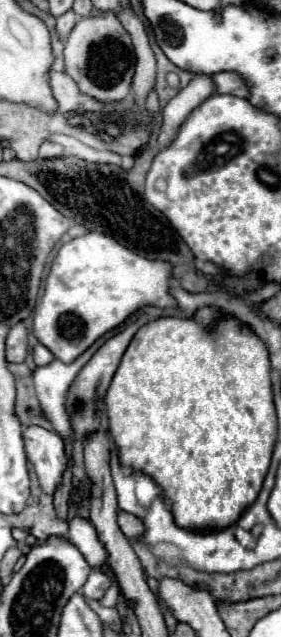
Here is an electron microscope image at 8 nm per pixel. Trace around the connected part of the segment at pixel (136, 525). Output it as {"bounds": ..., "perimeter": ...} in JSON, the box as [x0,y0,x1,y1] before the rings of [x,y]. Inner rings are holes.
{"bounds":[119,511,143,539],"perimeter":[[[119,511],[119,527],[121,531],[127,535],[127,537],[135,537],[139,539],[143,535],[143,523],[139,517],[131,515],[131,513],[125,513],[125,511]]]}

